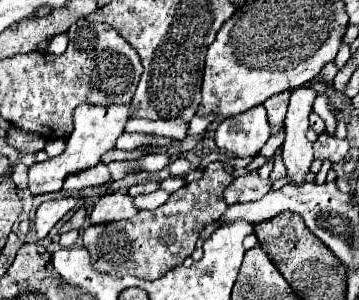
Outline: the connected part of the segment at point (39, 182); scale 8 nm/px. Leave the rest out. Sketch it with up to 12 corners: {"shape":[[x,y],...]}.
{"shape":[[130,106],[74,110],[60,156],[28,168],[30,192],[62,190],[70,172],[114,148]]}

